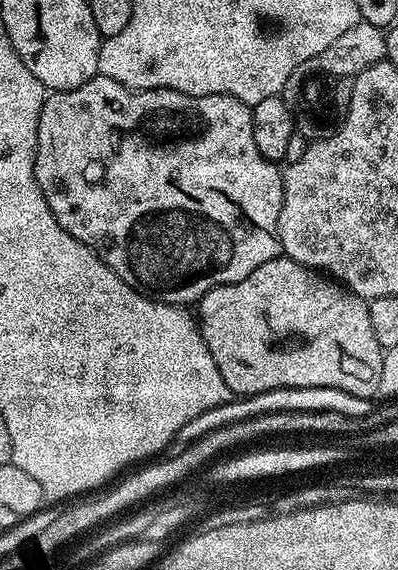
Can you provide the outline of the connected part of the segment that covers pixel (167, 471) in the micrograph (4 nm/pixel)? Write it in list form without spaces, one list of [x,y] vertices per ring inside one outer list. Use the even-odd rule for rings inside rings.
[[[263,412],[261,416],[249,416],[246,420],[239,420],[233,424],[215,428],[213,432],[208,432],[201,436],[185,452],[177,456],[169,455],[167,457],[168,460],[162,461],[161,464],[149,463],[144,466],[149,466],[149,468],[144,468],[141,472],[134,473],[133,476],[125,475],[123,477],[125,480],[117,488],[109,487],[107,489],[109,492],[105,496],[100,496],[97,500],[88,500],[85,504],[76,504],[72,508],[73,516],[64,512],[66,520],[70,522],[64,526],[75,527],[76,522],[78,522],[80,527],[92,530],[96,520],[102,520],[102,522],[110,521],[110,513],[114,509],[122,508],[124,504],[128,504],[128,500],[136,500],[136,496],[144,496],[144,492],[148,492],[151,488],[156,488],[156,484],[164,484],[164,480],[176,480],[176,476],[181,476],[182,473],[188,472],[188,468],[192,468],[192,464],[200,464],[200,460],[204,460],[204,456],[212,456],[212,452],[216,452],[216,448],[224,448],[224,444],[236,444],[240,440],[252,440],[252,436],[260,436],[260,432],[282,430],[286,434],[292,434],[292,432],[312,434],[316,428],[356,429],[356,424],[360,424],[360,417],[348,417],[346,414],[332,412]]]

